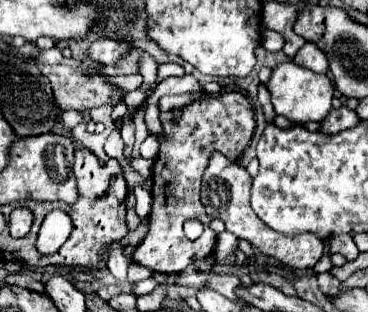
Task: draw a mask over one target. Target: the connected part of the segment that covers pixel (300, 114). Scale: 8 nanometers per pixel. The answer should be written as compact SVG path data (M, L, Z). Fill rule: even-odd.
M285 62L279 64L271 80L267 82L267 88L271 92L271 102L277 114L285 116L291 122L297 124L307 124L307 122L323 122L327 114L331 112L331 102L333 102L333 82L329 80L327 74L313 74L295 62Z

